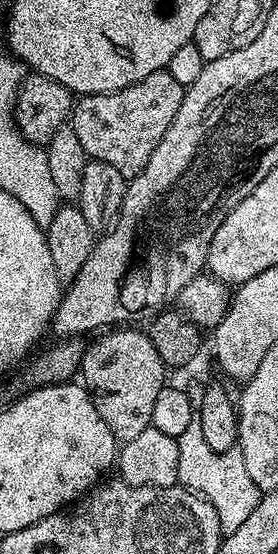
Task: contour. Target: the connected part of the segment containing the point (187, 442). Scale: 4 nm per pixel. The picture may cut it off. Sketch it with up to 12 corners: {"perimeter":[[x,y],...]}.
{"perimeter":[[191,419],[177,454],[179,484],[217,510],[224,533],[261,495],[238,450],[209,450]]}

